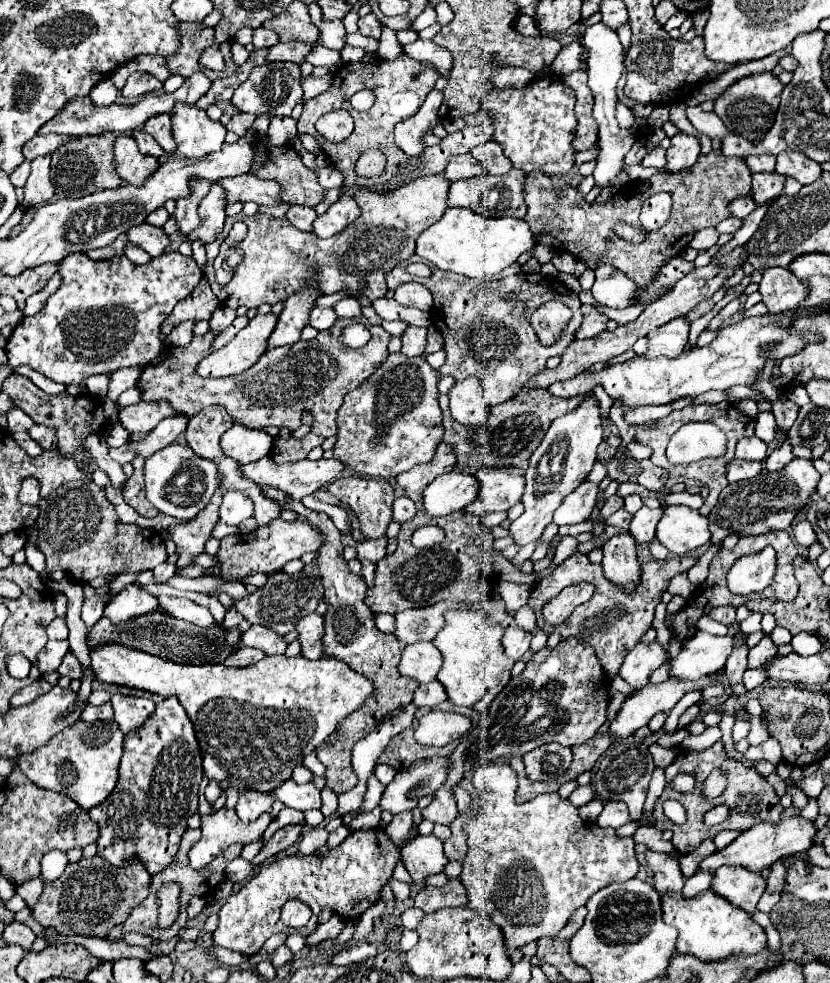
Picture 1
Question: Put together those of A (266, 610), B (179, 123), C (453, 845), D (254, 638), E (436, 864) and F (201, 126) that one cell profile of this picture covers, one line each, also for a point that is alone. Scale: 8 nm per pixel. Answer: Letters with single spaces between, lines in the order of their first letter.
A
B F
C
D
E

